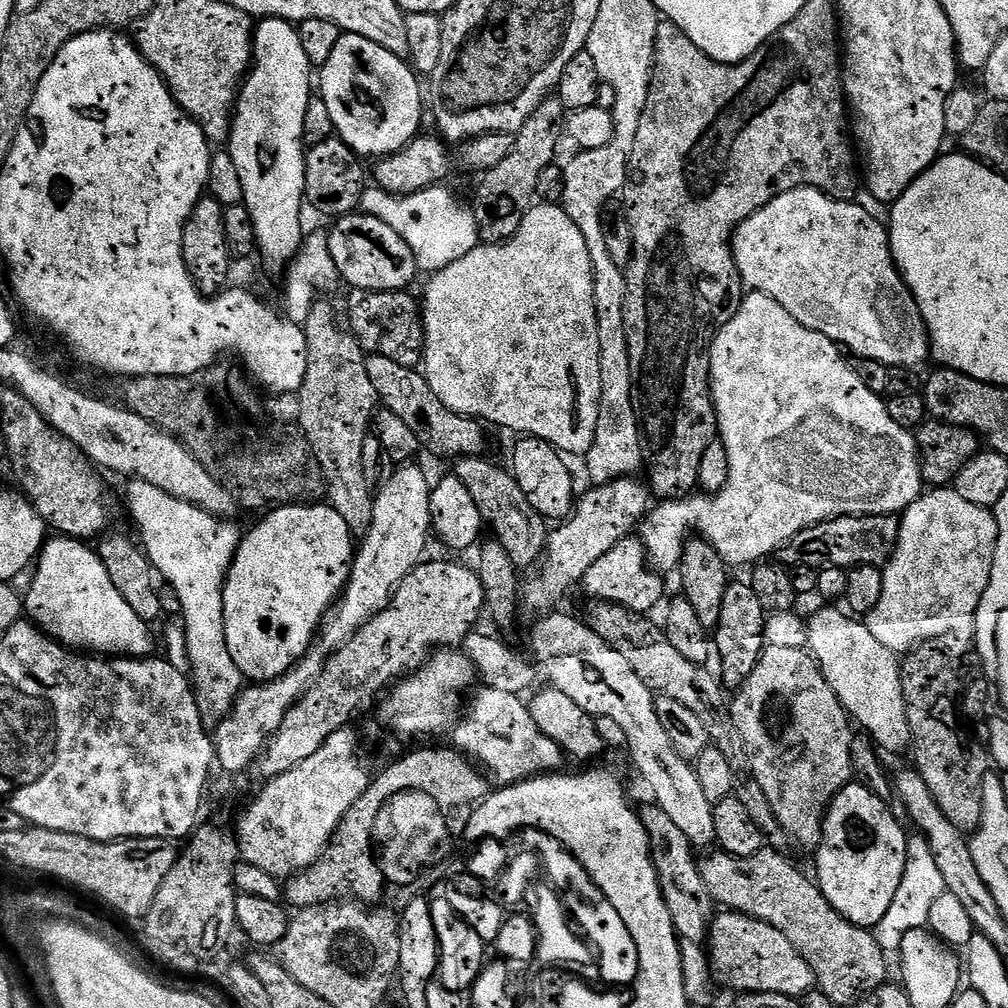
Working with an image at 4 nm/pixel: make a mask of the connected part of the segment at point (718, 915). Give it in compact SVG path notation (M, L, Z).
M720 910L715 913L712 926L708 929L706 956L713 973L732 972L724 980L736 994L749 992L773 992L793 998L803 998L816 988L814 970L794 950L794 945L782 930L770 926L764 920L743 916L740 912Z

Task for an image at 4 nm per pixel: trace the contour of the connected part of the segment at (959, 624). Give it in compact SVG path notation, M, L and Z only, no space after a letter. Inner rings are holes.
M936 486L925 491L900 516L900 533L894 554L883 565L882 599L866 618L870 634L891 652L907 654L929 642L940 642L943 636L957 640L971 649L976 639L976 615L990 582L994 550L998 542L995 515L974 502L966 502L952 486Z

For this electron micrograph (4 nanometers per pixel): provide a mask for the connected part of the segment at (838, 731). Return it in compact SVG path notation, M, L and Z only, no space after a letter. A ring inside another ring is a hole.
M783 646L765 647L757 660L757 665L754 666L754 670L751 670L750 676L746 678L744 684L735 689L734 694L736 697L733 695L730 700L732 717L734 718L734 726L738 726L738 734L742 734L742 742L748 755L748 767L752 769L752 777L758 782L758 786L762 786L778 822L788 832L789 837L795 843L797 840L802 847L809 848L809 850L819 848L820 835L824 833L824 818L828 811L828 805L854 776L852 770L852 742L854 739L852 728L854 729L854 724L847 710L842 706L842 702L838 702L838 694L834 694L834 690L830 690L830 682L826 682L822 670L817 666L816 657L812 655L811 651L804 648L789 650Z

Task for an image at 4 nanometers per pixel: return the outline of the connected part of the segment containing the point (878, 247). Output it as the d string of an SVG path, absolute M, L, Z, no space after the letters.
M795 188L778 198L774 198L762 210L758 210L750 218L746 218L743 224L736 227L732 234L732 257L736 263L736 268L740 271L740 278L745 285L753 292L761 292L778 302L778 306L786 306L802 326L810 330L818 330L818 334L826 334L834 343L843 346L849 353L870 358L874 362L887 364L889 369L911 368L919 369L919 364L929 359L930 345L928 343L928 327L922 318L922 310L918 310L918 302L914 294L906 286L902 274L896 269L896 263L892 257L892 247L888 241L888 229L885 221L878 218L870 218L866 210L855 202L846 200L836 200L833 196L827 196L816 188Z

